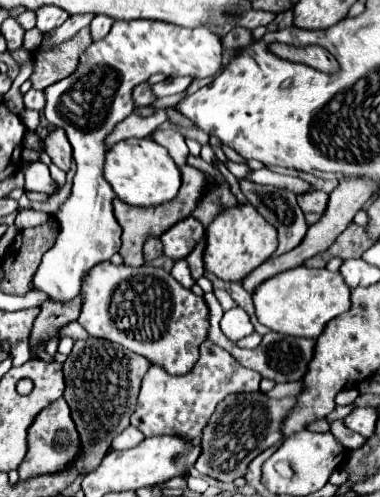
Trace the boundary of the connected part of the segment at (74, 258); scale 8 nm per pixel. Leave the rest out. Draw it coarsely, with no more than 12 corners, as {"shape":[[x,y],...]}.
{"shape":[[116,20],[44,90],[78,170],[32,288],[80,294],[120,250],[106,138],[152,74],[218,74],[220,36]]}

